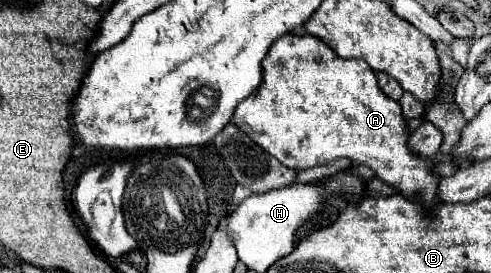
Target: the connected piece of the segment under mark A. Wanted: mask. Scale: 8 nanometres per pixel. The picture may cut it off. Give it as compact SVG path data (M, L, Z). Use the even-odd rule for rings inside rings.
M287 33L271 45L263 71L265 75L261 85L251 97L241 101L233 113L233 123L261 149L277 157L277 161L293 171L305 171L345 157L357 165L367 165L377 179L393 185L399 195L417 201L425 213L431 213L437 205L441 205L441 201L437 201L437 181L441 181L441 177L433 171L435 161L409 149L411 131L405 117L401 117L401 105L381 93L377 77L369 65L365 65L365 61L341 59L337 53L333 53L333 49L313 35Z

